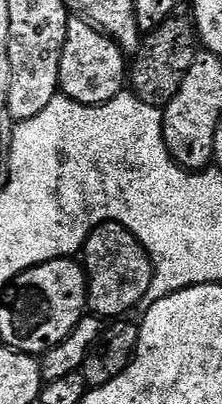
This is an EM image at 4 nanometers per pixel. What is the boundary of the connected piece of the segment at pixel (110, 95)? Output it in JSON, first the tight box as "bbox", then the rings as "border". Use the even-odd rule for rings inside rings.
{"bbox":[58,18,128,107],"border":[[[71,18],[66,25],[66,40],[60,57],[58,85],[61,94],[77,103],[95,107],[123,94],[127,83],[128,59],[113,39],[84,19]]]}

